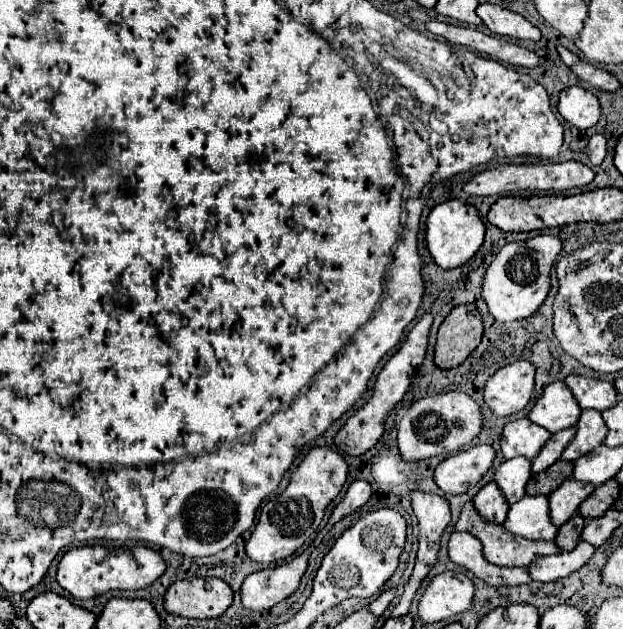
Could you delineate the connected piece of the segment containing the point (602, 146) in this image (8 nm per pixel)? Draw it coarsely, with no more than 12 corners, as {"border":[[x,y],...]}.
{"border":[[593,134],[587,154],[593,166],[599,166],[607,154],[603,134]]}

